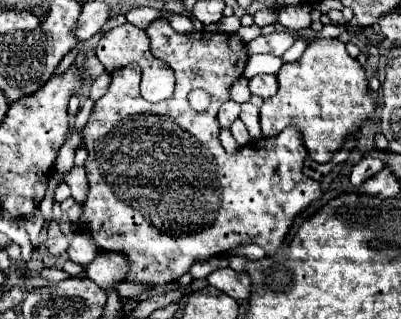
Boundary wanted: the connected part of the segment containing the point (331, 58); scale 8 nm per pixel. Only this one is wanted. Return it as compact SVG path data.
M316 38L308 44L302 58L284 62L278 72L278 92L264 100L260 108L262 136L278 136L284 128L300 128L308 156L320 164L330 162L342 150L348 136L360 132L368 122L370 112L378 108L374 94L368 88L366 70L346 54L344 42L334 38Z

